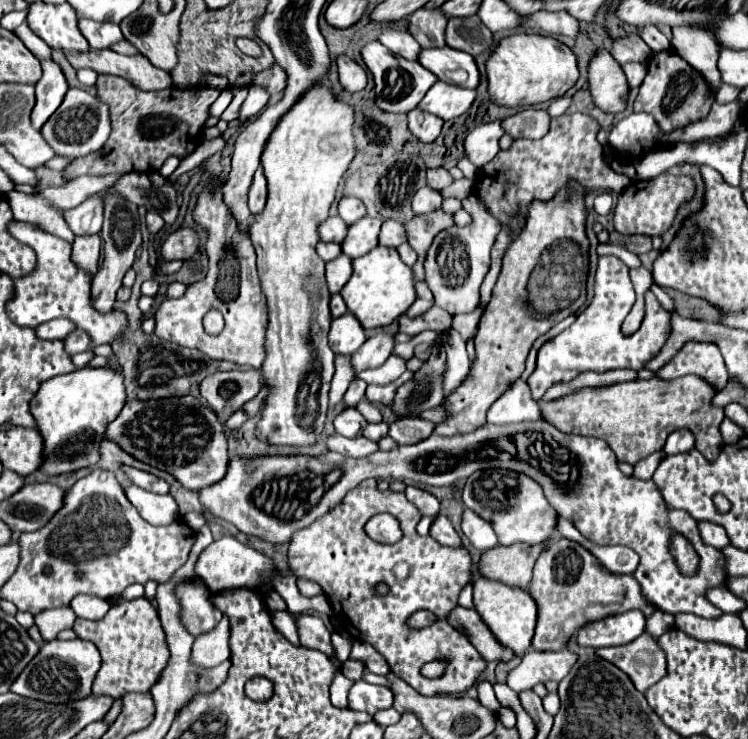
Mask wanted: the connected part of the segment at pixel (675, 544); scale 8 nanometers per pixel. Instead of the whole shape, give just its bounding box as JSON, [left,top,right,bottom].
[670,535,700,576]

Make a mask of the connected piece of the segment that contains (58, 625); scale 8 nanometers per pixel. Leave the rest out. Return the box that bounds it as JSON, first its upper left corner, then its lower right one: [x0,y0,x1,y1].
[34,606,76,642]

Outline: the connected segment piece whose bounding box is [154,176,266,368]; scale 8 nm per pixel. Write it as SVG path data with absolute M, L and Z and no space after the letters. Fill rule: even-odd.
M212 176L198 194L194 208L194 222L208 232L204 250L208 256L208 274L204 280L186 288L184 296L166 300L158 306L156 330L158 338L170 340L184 348L196 348L212 360L228 360L234 364L248 364L260 368L264 360L264 332L266 332L266 300L260 292L256 274L256 252L248 232L240 232L238 222L230 218L230 210L222 198L224 176ZM208 310L220 310L224 316L224 330L218 336L208 336L202 318Z

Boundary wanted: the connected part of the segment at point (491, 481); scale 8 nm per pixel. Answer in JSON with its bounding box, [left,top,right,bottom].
[462,470,556,546]

